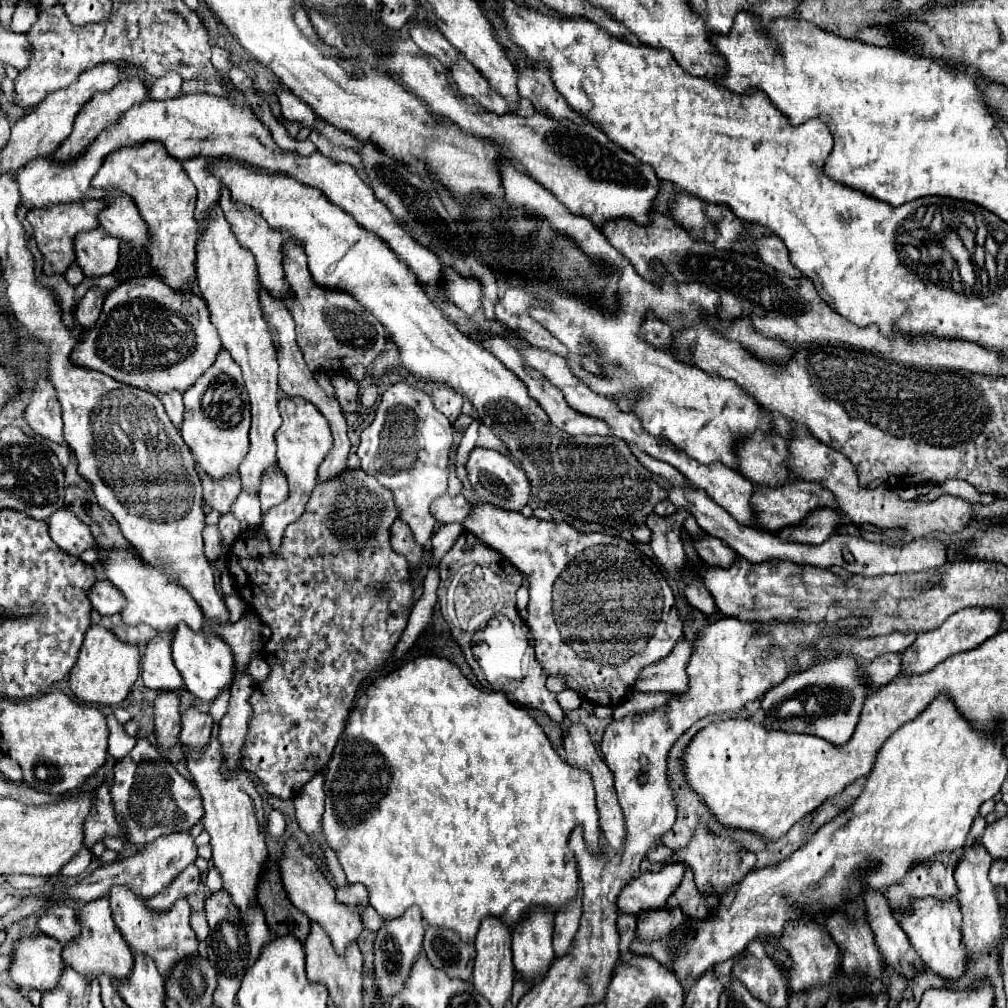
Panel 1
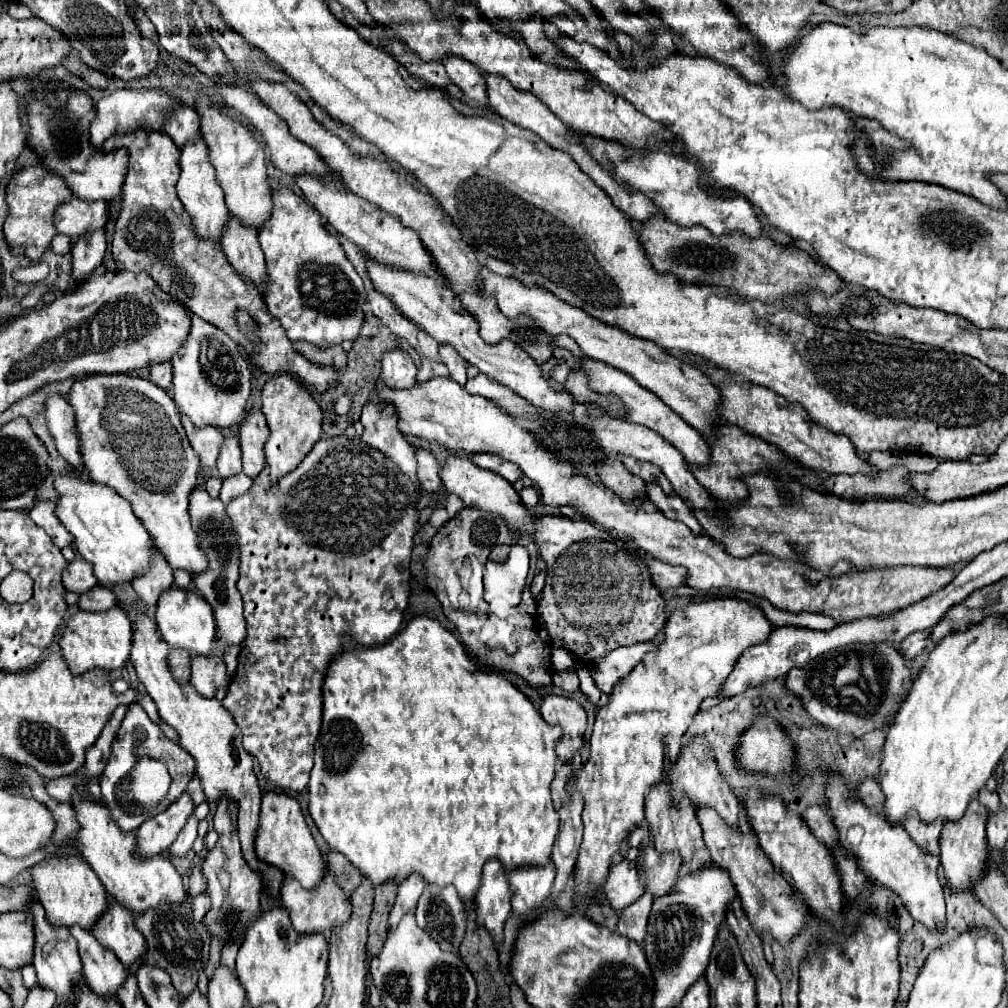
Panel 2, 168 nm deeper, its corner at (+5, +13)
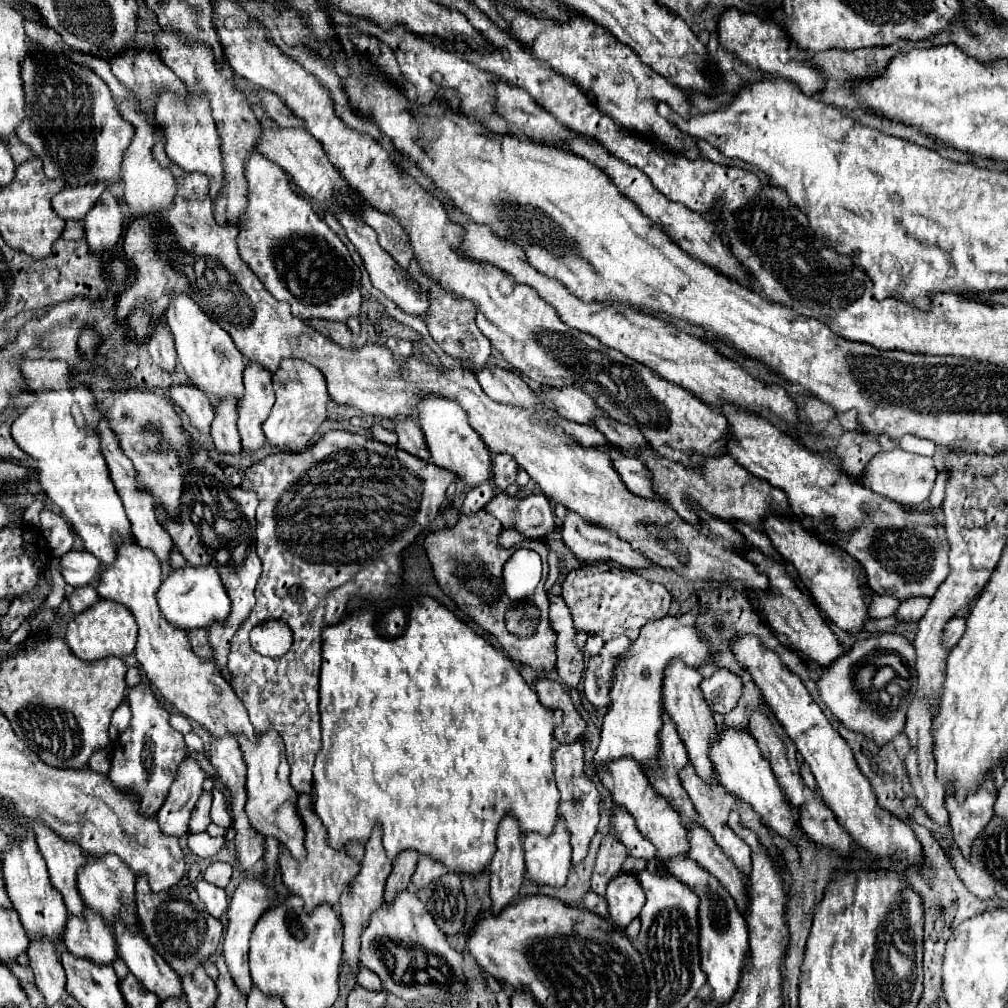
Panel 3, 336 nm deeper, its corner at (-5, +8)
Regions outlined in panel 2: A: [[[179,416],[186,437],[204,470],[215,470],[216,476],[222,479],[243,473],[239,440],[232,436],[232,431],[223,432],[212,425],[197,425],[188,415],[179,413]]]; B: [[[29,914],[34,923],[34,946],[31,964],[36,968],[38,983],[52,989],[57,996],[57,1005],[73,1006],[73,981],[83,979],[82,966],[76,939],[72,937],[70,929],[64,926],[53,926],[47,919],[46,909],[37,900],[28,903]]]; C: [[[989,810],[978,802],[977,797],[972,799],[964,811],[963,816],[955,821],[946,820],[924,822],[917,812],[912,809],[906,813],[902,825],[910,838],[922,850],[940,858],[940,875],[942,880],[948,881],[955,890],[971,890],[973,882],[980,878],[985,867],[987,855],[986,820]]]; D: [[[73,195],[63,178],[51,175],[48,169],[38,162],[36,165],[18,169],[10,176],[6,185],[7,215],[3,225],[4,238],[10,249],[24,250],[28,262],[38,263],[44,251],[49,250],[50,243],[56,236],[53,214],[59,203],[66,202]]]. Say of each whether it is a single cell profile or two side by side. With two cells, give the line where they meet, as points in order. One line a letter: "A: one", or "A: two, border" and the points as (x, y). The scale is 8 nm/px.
A: two, border (224, 432), (215, 460), (215, 470)
B: one
C: two, border (943, 821), (938, 839), (939, 856)
D: one

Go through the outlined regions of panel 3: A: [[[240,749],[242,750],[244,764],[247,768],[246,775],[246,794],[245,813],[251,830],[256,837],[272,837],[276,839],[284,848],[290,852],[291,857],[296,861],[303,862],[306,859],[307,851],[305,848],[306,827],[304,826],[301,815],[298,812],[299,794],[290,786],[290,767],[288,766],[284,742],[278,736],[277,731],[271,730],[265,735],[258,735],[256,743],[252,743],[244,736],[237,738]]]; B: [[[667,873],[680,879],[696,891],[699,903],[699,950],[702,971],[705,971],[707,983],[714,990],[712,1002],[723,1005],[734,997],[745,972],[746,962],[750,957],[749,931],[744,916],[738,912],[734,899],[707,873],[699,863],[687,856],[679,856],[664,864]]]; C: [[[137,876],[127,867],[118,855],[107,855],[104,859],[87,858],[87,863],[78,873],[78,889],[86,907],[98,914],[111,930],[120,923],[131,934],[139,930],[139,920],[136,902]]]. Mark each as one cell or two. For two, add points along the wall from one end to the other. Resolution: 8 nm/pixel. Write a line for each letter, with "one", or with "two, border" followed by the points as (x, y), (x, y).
A: one
B: one
C: one

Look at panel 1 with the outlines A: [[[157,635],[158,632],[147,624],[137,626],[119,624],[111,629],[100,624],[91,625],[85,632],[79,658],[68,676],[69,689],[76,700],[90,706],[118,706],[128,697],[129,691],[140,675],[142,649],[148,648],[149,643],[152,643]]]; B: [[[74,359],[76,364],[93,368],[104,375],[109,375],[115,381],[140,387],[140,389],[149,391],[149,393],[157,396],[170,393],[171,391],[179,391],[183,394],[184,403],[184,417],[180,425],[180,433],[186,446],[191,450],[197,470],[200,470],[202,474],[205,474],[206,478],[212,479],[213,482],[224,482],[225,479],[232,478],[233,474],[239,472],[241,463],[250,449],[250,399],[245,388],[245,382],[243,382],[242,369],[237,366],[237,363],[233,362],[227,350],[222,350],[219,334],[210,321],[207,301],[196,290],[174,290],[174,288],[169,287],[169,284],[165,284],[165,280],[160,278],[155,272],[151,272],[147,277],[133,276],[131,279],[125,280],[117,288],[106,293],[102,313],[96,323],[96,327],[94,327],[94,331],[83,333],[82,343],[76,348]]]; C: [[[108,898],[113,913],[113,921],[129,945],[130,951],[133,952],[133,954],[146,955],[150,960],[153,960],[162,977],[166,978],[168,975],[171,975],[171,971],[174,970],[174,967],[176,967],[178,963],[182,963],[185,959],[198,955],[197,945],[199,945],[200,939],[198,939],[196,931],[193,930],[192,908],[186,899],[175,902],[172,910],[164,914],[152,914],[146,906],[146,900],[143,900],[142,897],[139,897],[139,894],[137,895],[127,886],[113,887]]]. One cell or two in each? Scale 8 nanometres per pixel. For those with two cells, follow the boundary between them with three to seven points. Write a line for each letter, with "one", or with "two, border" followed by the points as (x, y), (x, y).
A: two, border (111, 629), (121, 640), (136, 644), (141, 649)
B: two, border (222, 350), (210, 367), (189, 388), (181, 393)
C: one

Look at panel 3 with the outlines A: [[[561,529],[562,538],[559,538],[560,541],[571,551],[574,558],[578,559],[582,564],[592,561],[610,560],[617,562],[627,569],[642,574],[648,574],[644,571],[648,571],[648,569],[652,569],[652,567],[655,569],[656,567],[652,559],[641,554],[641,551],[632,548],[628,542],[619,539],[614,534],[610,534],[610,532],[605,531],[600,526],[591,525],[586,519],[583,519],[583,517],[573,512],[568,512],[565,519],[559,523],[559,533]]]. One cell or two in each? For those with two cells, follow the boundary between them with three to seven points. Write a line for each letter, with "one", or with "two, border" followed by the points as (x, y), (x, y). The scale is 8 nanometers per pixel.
A: one

